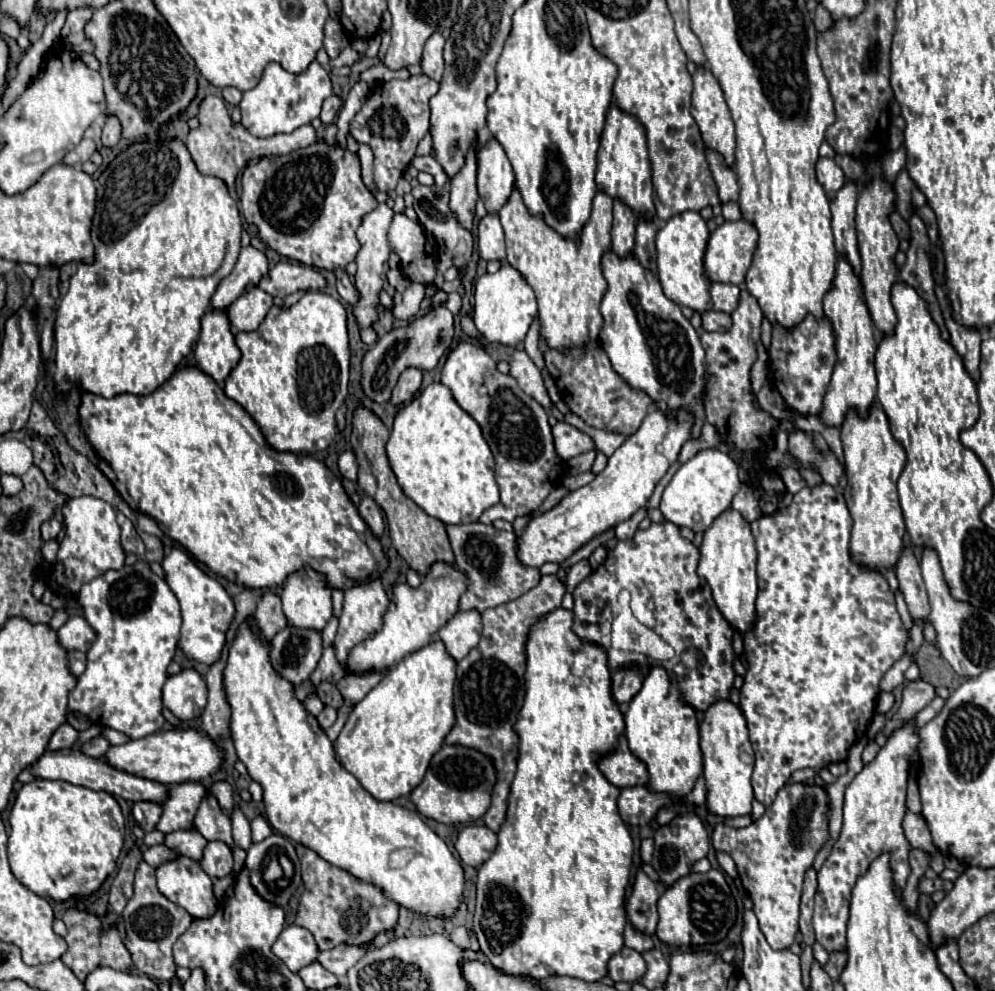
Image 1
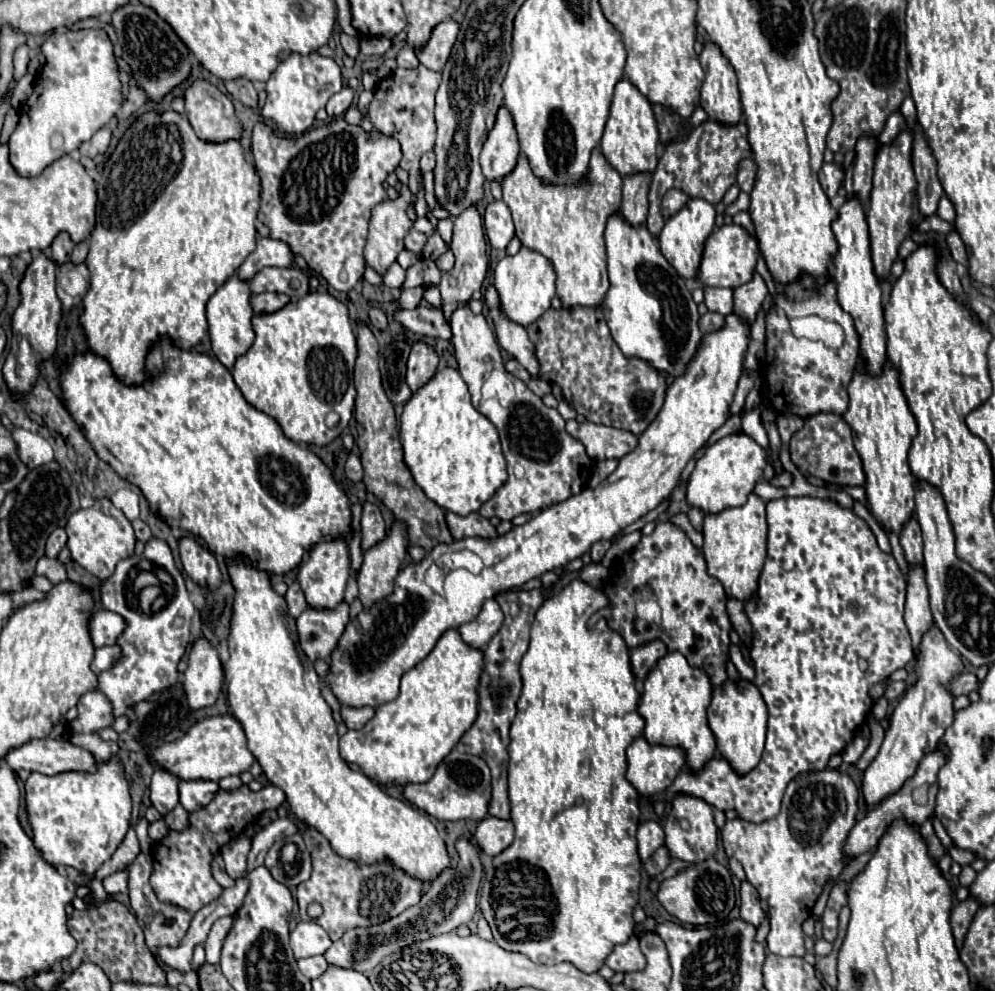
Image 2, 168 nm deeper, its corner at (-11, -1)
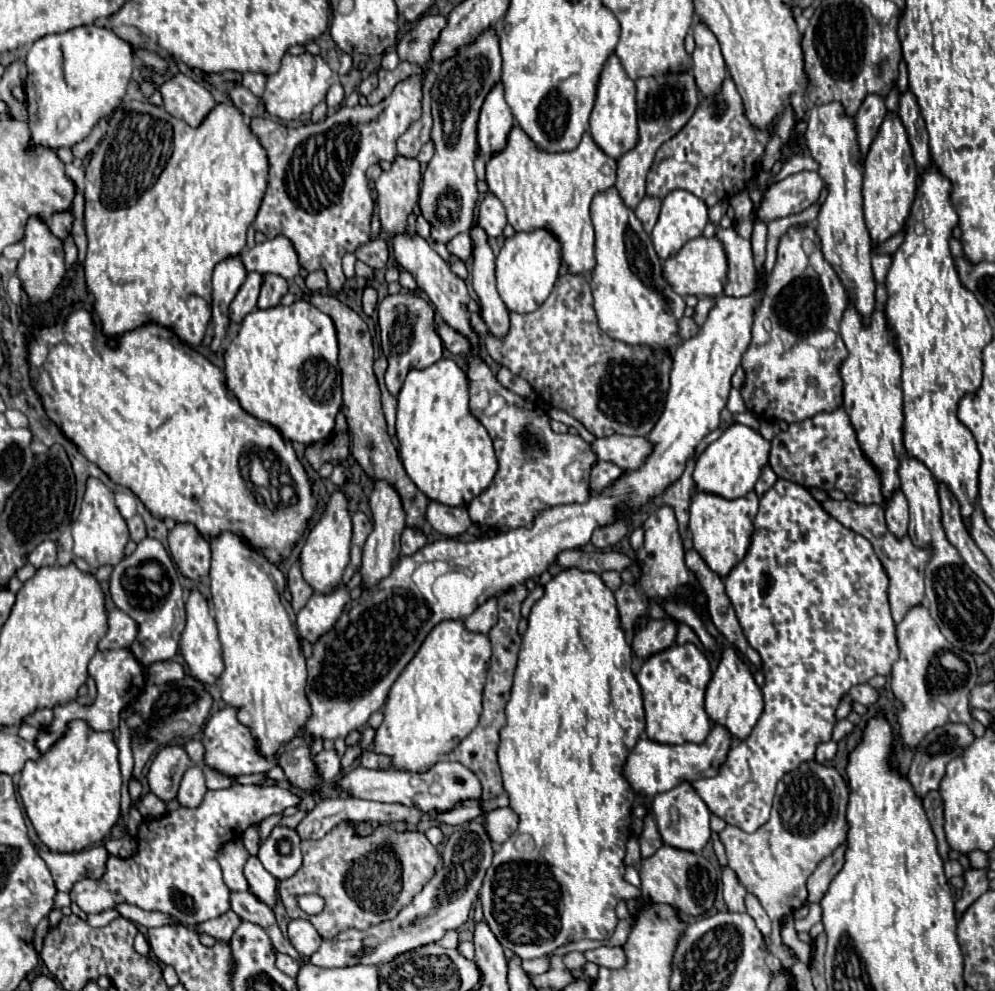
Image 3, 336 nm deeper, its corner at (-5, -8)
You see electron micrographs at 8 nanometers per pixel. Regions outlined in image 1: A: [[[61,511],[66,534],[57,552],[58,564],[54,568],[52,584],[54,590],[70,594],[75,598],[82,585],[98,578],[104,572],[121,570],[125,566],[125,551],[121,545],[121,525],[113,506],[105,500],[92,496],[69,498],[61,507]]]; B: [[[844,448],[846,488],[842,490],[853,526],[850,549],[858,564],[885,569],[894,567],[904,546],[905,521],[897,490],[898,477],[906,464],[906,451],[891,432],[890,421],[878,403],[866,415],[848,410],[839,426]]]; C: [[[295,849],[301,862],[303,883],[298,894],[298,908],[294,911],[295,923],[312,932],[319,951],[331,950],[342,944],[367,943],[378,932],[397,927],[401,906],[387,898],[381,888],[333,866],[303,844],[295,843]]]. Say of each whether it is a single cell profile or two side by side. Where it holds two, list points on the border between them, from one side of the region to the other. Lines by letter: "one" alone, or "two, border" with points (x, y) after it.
A: one
B: one
C: one

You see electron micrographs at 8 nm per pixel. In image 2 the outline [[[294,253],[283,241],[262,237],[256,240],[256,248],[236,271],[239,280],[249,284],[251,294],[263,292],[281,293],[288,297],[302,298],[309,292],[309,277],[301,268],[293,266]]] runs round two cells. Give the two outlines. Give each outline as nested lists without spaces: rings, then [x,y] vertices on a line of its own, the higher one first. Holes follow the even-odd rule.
[[[262,237],[256,240],[256,248],[236,271],[239,280],[251,284],[251,280],[268,267],[289,267],[294,263],[294,253],[283,241]]]
[[[289,266],[284,268],[268,267],[262,269],[249,284],[251,294],[263,292],[281,293],[288,297],[302,298],[309,292],[309,277],[301,268]]]

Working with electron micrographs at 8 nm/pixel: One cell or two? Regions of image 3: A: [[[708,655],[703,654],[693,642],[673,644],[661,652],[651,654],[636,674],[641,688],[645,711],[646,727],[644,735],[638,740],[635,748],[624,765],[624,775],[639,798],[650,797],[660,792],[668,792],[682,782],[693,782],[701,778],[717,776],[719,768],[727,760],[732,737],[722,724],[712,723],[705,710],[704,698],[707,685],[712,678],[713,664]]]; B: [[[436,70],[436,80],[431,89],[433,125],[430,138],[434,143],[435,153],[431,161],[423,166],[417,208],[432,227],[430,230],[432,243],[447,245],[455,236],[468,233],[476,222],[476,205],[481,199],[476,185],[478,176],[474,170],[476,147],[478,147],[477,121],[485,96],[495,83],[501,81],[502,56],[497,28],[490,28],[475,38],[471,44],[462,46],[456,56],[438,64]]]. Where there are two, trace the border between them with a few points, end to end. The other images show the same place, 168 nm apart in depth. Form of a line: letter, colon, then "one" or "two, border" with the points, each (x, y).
A: two, border (712, 723), (701, 743), (663, 743), (654, 741), (644, 734)
B: one

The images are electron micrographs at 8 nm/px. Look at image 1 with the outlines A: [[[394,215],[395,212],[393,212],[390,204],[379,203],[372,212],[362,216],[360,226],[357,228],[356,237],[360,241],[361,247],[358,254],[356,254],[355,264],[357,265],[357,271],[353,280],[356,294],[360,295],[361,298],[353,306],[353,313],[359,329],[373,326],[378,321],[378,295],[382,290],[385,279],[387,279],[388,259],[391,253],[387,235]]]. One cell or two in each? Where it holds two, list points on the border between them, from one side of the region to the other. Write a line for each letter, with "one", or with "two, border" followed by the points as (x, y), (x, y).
A: one

